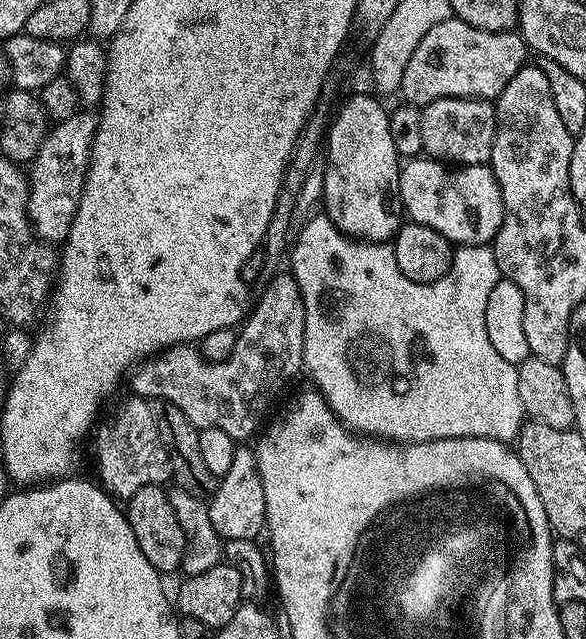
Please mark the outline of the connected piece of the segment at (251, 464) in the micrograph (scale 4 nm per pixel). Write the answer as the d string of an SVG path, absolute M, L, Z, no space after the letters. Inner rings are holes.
M238 446L235 459L227 469L227 474L220 476L217 488L208 497L211 526L226 540L257 540L266 531L267 498L263 498L263 478L259 478L257 453L252 447Z

